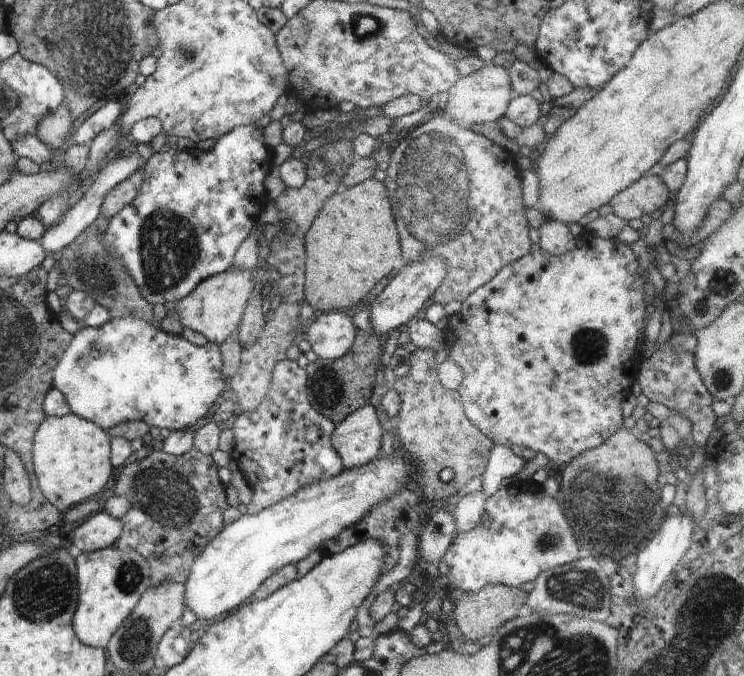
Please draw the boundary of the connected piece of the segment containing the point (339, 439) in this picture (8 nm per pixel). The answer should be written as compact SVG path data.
M367 404L335 425L331 443L346 469L360 468L379 457L382 434L376 408Z

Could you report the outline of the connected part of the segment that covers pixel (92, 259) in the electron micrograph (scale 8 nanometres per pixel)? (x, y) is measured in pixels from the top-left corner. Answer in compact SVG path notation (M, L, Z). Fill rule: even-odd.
M99 215L72 244L61 250L58 261L60 272L68 280L68 286L72 287L74 291L90 294L95 303L108 310L110 318L136 316L136 318L142 318L151 323L153 305L142 298L136 282L130 278L130 274L120 264L120 260L112 254L112 248L106 246L104 232L106 232L108 224L110 224L110 220Z

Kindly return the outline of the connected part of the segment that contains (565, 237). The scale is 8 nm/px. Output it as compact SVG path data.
M543 219L538 225L540 248L548 254L560 256L570 252L576 245L576 238L569 226L554 219Z

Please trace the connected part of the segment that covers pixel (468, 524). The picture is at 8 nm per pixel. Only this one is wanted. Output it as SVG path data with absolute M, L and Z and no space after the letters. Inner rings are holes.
M482 490L471 492L456 500L456 508L452 512L452 518L456 524L457 534L468 532L481 523L481 517L486 512L484 509L486 500L488 500L488 496Z

